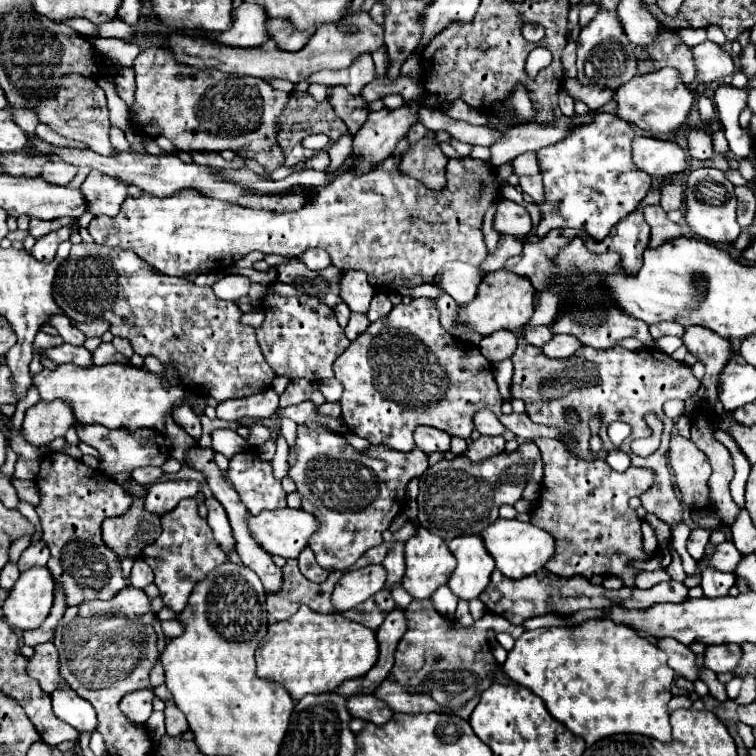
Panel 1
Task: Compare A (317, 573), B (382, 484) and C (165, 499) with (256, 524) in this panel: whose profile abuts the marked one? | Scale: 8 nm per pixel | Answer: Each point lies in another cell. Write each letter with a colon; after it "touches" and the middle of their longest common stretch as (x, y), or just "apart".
A: touches (301, 551)
B: touches (316, 519)
C: apart

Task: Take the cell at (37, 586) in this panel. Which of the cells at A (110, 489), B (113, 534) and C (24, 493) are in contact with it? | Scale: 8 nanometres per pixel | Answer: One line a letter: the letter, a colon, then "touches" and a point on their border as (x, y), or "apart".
A: touches (50, 572)
B: apart
C: apart

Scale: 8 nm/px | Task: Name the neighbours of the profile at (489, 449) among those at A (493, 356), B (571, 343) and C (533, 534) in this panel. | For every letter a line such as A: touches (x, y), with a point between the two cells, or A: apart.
A: apart
B: apart
C: apart

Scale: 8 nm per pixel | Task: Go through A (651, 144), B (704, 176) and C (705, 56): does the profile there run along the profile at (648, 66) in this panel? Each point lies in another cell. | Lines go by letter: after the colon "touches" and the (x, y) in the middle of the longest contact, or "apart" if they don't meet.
A: apart
B: apart
C: touches (695, 63)

